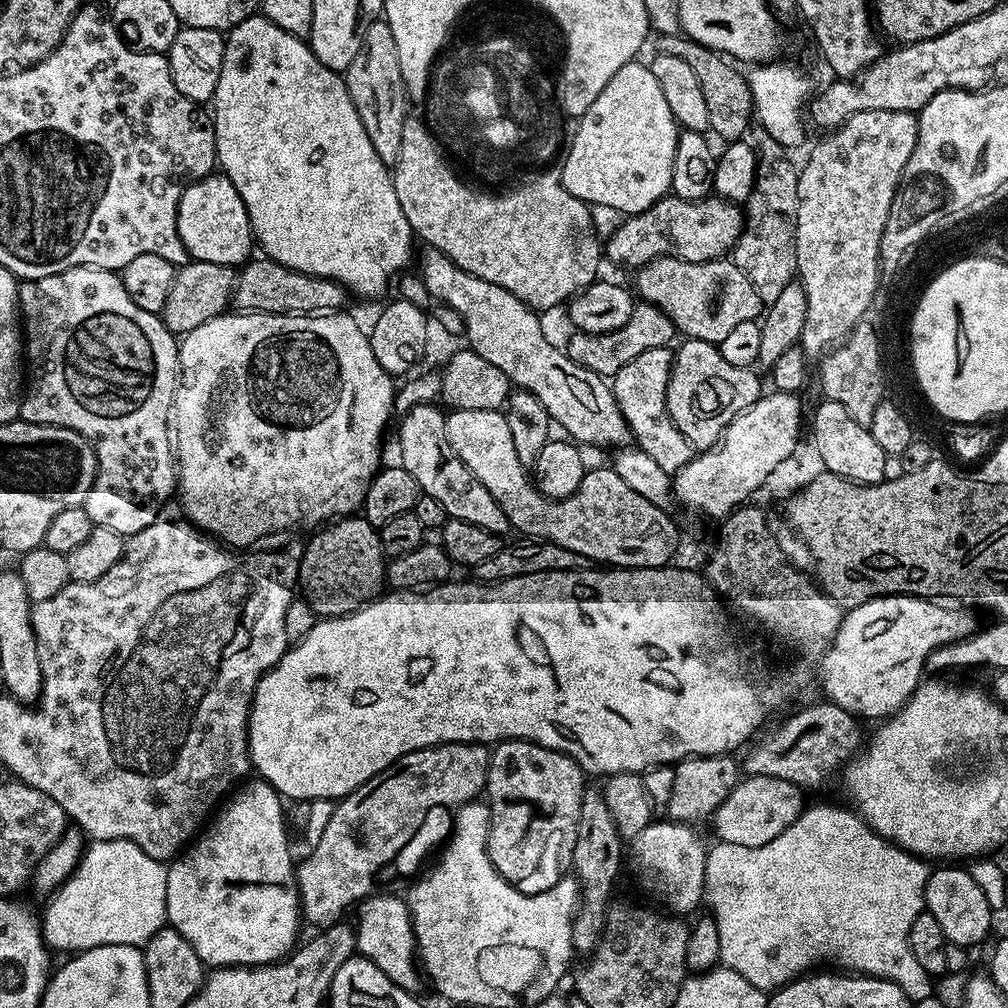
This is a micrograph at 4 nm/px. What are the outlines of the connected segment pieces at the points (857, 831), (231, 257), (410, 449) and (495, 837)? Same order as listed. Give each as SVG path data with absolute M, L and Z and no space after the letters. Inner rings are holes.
M816 804L805 807L804 813L794 821L774 842L766 842L766 846L746 846L745 844L725 844L716 842L708 848L708 857L706 858L706 874L704 875L704 894L706 904L709 904L710 914L718 922L718 935L722 941L722 954L720 955L723 967L734 970L750 982L759 992L771 994L777 988L785 988L792 981L800 979L801 976L819 969L821 966L835 966L840 970L847 970L852 974L861 976L875 976L878 980L888 980L891 984L897 984L906 994L910 1001L930 998L934 995L934 977L926 970L922 970L922 965L918 958L910 950L908 935L910 926L914 926L914 918L925 911L924 891L926 882L930 875L929 861L912 855L904 848L899 848L892 841L879 836L871 826L869 826L862 817L859 816L851 807L835 808L832 804Z
M223 174L204 176L184 189L178 202L178 234L193 260L218 262L240 266L249 259L248 251L254 248L252 223L248 220L246 206L234 190L230 178Z
M435 403L419 404L403 413L400 419L400 460L399 467L404 468L418 482L421 493L437 500L446 510L449 518L462 518L474 526L482 526L482 530L490 530L497 534L509 531L510 525L506 514L490 498L490 490L470 474L470 470L454 454L450 442L446 438L446 415Z
M506 740L491 749L486 785L486 800L492 809L488 857L505 882L518 882L519 892L527 896L542 894L553 888L559 880L565 879L571 869L582 794L586 787L584 779L584 769L576 765L565 752L555 752L529 740Z

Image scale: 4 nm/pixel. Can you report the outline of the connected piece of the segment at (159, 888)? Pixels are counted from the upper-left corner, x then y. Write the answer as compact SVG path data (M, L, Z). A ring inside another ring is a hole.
M92 840L84 849L84 854L80 858L80 865L72 871L71 876L51 893L48 909L42 912L42 931L44 941L49 949L60 952L68 952L64 954L79 954L97 948L98 946L143 946L147 944L149 938L155 934L157 930L165 927L168 911L166 910L166 882L168 881L168 869L163 863L154 858L150 858L150 854L146 854L146 850L142 850L134 842L129 840Z

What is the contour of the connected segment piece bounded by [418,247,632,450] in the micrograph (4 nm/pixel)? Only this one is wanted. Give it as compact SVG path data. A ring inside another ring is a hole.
M425 247L423 251L418 275L433 299L444 302L462 318L469 348L506 374L515 387L534 395L548 412L551 423L564 431L561 433L567 434L577 445L593 444L596 448L608 448L607 450L625 447L632 440L632 431L628 429L626 418L622 418L622 410L618 410L611 383L605 377L578 366L578 362L574 362L567 351L560 349L559 352L546 336L537 317L539 315L528 304L502 286L463 271L437 248Z

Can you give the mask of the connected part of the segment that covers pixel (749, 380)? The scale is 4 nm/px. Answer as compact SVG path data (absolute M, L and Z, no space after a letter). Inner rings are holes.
M690 339L683 343L680 349L675 349L672 358L672 373L666 386L666 410L693 449L715 448L728 423L760 399L760 380L752 368L730 366L715 344Z

